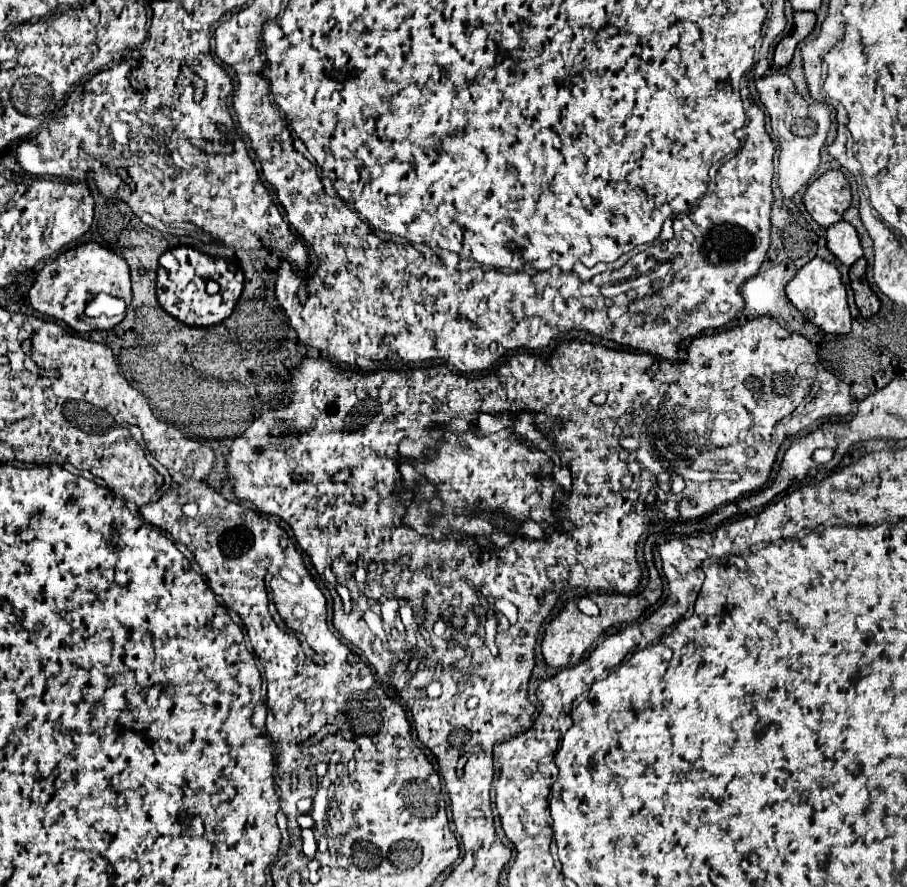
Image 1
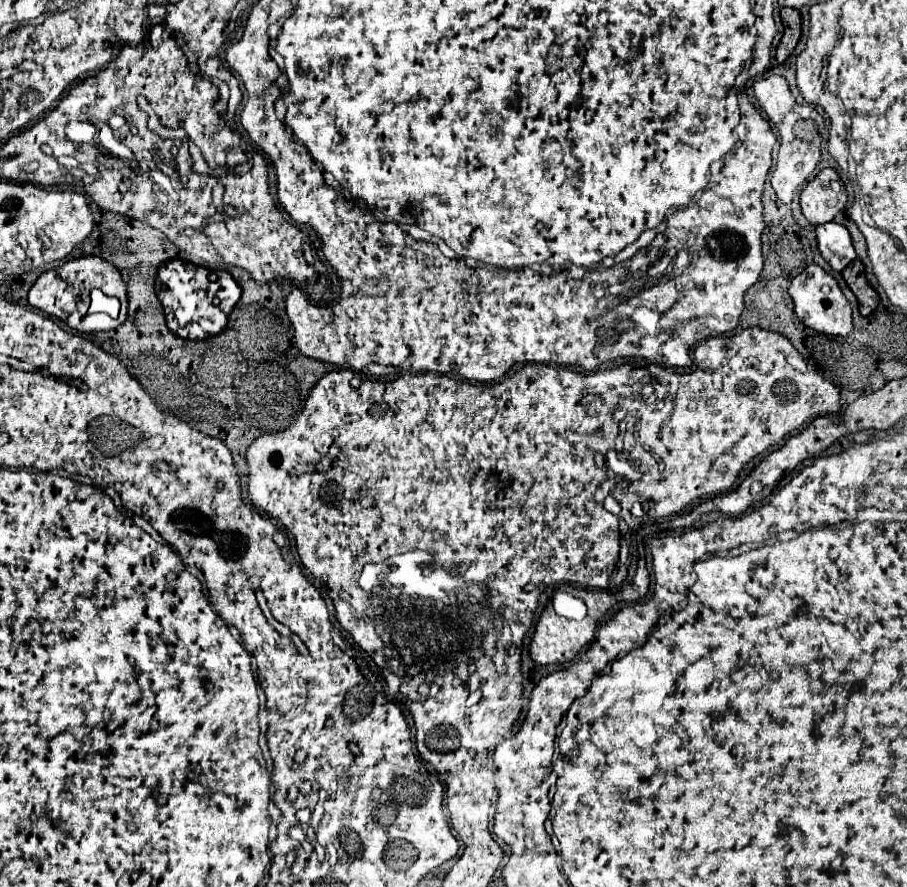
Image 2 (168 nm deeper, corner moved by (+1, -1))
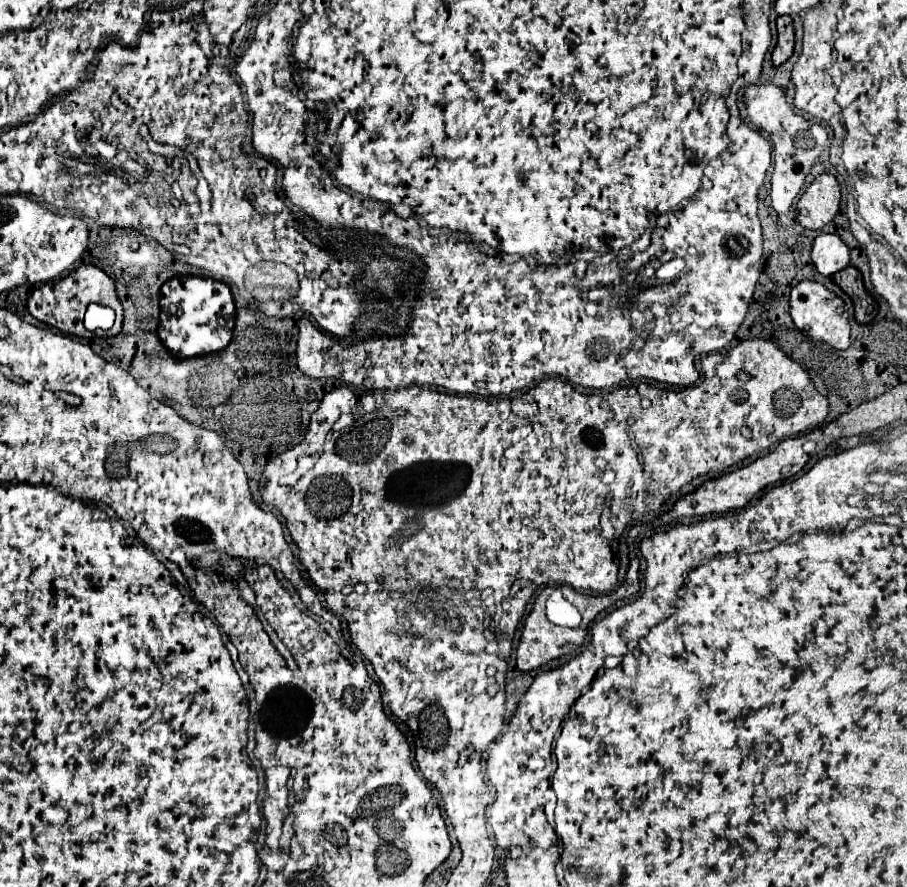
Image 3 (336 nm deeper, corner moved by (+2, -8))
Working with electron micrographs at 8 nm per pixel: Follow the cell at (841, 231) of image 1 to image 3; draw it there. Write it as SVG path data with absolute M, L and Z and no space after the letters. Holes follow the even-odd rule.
M820 234L812 246L812 262L822 276L834 276L850 266L850 248L836 234Z

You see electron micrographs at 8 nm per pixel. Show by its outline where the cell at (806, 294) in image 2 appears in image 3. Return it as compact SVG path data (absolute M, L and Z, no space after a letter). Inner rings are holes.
M814 280L798 282L790 292L790 314L798 330L806 332L814 340L828 342L830 346L840 350L850 346L850 322L848 322L848 312L844 308L844 302L834 292L830 292L824 284Z

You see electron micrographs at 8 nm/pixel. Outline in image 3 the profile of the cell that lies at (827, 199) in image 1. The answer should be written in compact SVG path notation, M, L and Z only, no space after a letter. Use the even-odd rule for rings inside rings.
M820 174L796 204L804 228L820 230L830 224L840 208L840 186L832 174Z

